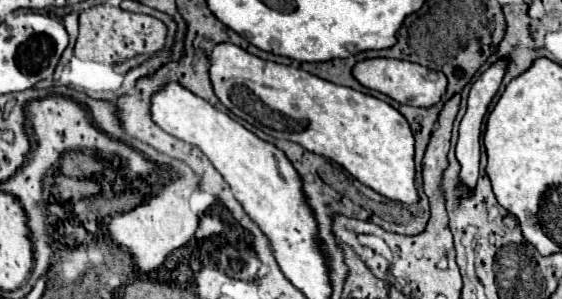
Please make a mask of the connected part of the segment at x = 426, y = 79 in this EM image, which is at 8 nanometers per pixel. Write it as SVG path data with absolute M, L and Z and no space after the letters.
M365 59L361 63L355 65L353 69L355 79L369 89L375 89L391 99L395 99L397 103L403 105L413 105L413 107L431 107L435 103L441 101L441 97L447 91L447 77L443 73L439 73L439 77L435 77L431 73L431 69L419 65L419 63L411 63L411 61L399 61L399 59Z

